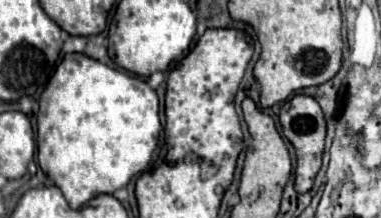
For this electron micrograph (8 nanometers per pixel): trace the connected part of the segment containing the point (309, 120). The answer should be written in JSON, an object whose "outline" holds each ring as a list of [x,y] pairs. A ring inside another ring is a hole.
{"outline":[[[297,94],[289,102],[281,106],[281,128],[283,136],[295,146],[297,150],[297,168],[295,168],[295,188],[297,192],[309,192],[315,180],[315,174],[321,168],[321,156],[323,156],[323,142],[325,142],[325,118],[321,112],[321,106],[315,102],[315,98]]]}

